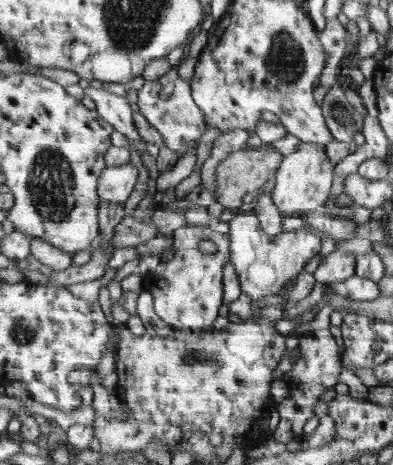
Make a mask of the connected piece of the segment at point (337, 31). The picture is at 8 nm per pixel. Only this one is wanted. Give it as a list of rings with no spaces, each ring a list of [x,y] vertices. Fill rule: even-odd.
[[[337,18],[326,21],[321,33],[321,41],[325,46],[325,54],[328,58],[325,64],[325,72],[322,73],[321,86],[330,88],[337,84],[338,70],[348,54],[348,42],[346,42],[346,27],[342,26]]]

